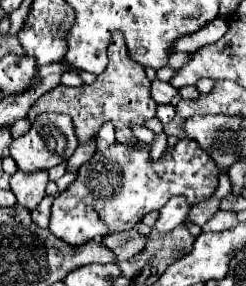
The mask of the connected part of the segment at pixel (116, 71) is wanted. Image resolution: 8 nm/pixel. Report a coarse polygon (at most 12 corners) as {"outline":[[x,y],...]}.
{"outline":[[114,33],[92,85],[58,85],[30,107],[70,115],[80,145],[108,121],[118,143],[156,117],[150,79]]}

